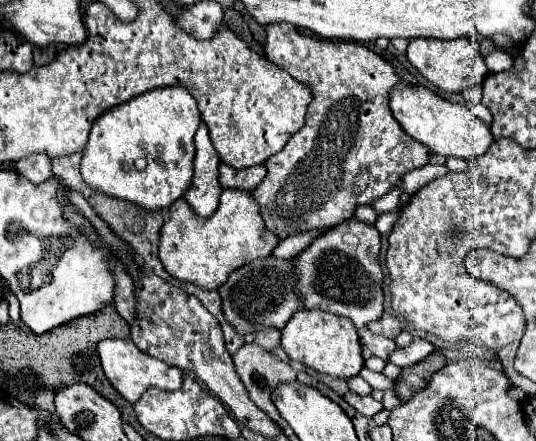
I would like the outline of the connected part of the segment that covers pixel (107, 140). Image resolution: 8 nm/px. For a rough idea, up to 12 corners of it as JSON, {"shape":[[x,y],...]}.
{"shape":[[143,92],[93,122],[81,176],[165,210],[191,186],[197,102]]}

